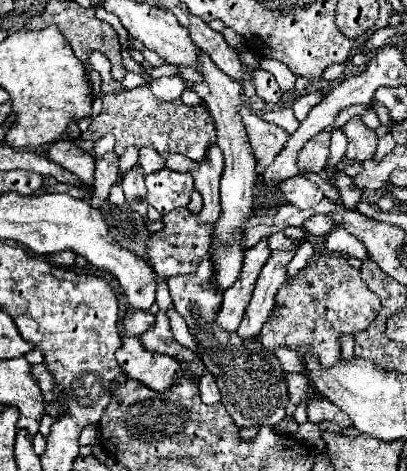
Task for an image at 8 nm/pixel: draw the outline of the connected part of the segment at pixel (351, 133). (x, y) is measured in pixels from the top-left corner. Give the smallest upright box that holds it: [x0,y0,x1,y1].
[342,117,378,161]

